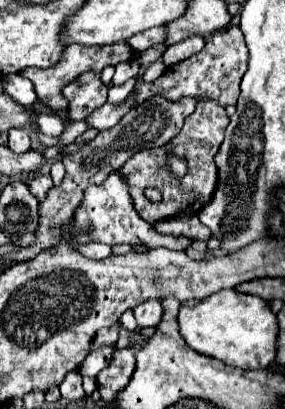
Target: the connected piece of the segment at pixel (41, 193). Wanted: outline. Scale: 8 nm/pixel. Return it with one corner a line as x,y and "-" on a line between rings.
41,175
33,180
28,184
30,192
39,200
43,201
48,193
48,191
53,186
53,181
50,176
48,175

